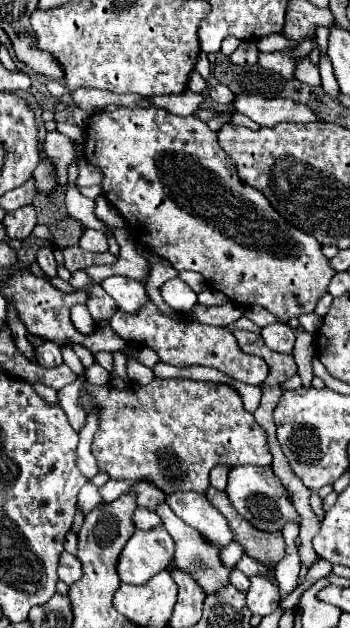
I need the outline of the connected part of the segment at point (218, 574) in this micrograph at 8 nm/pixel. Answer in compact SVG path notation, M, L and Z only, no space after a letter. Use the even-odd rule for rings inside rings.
M167 504L159 506L157 514L163 520L163 526L175 540L175 560L173 566L183 568L185 572L195 574L195 580L203 584L205 594L219 590L229 582L229 568L225 568L219 560L219 548L207 548L203 544L203 536L199 532L187 528L169 508Z

